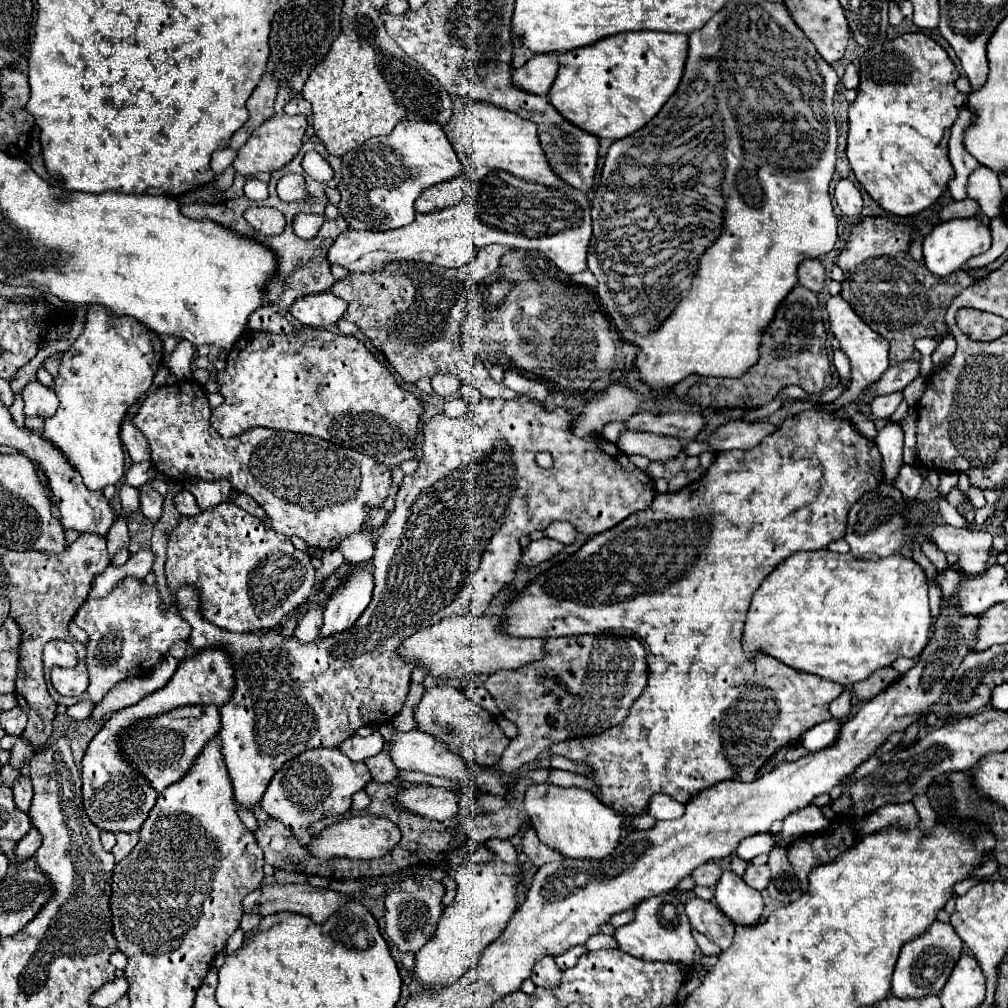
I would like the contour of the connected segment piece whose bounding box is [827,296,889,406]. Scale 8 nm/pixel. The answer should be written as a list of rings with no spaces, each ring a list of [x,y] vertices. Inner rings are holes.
[[[831,296],[827,302],[827,312],[829,312],[829,324],[833,334],[837,336],[837,340],[841,342],[841,350],[847,354],[849,362],[851,362],[851,370],[853,370],[853,380],[851,386],[833,402],[839,402],[841,406],[847,406],[851,402],[859,402],[863,392],[869,390],[881,376],[883,372],[889,368],[889,360],[887,360],[887,352],[889,352],[889,342],[875,334],[855,312],[853,308],[841,298],[841,296]]]

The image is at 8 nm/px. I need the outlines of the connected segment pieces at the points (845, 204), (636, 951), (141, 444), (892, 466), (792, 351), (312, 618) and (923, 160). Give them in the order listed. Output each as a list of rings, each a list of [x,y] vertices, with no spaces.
[[[843,178],[837,182],[833,196],[835,196],[835,200],[837,200],[837,204],[845,216],[857,216],[863,208],[861,192],[849,178]]]
[[[665,892],[643,900],[635,906],[635,920],[615,930],[615,940],[619,948],[635,958],[651,960],[651,962],[671,962],[683,966],[685,970],[697,974],[701,968],[701,950],[691,934],[691,924],[685,914],[685,906],[673,892]]]
[[[125,418],[121,424],[121,442],[129,450],[129,456],[133,462],[143,462],[143,460],[151,458],[147,438],[143,436],[141,430],[137,430],[137,426],[133,426],[133,422],[129,418]]]
[[[885,424],[875,438],[875,444],[881,452],[883,460],[883,476],[885,484],[893,486],[895,474],[899,474],[899,466],[903,466],[903,430],[899,424]]]
[[[795,286],[791,294],[783,300],[783,304],[777,310],[775,320],[769,324],[769,328],[763,334],[763,344],[761,344],[761,360],[741,378],[699,378],[691,388],[689,388],[689,404],[699,402],[701,406],[707,408],[759,408],[763,404],[769,404],[775,400],[775,396],[795,384],[801,386],[807,394],[819,394],[831,384],[831,362],[827,356],[827,328],[825,328],[825,314],[823,306],[819,302],[819,296],[805,286]]]
[[[317,606],[317,608],[311,608],[301,618],[301,622],[295,628],[295,636],[301,642],[311,642],[311,640],[315,640],[319,636],[321,626],[323,626],[323,606]]]
[[[911,32],[887,40],[881,50],[867,50],[861,58],[861,84],[857,100],[849,106],[847,158],[869,196],[891,214],[911,216],[937,200],[953,178],[953,166],[947,156],[951,126],[963,108],[967,96],[955,88],[959,72],[947,52],[927,34]]]

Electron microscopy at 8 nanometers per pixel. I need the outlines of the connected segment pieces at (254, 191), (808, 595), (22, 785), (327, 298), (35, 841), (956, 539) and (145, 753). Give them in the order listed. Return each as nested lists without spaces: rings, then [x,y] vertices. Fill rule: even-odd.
[[[249,178],[245,182],[245,196],[253,202],[263,202],[267,198],[267,184],[261,182],[261,180],[255,180],[255,178]]]
[[[831,550],[797,552],[779,564],[755,592],[747,612],[743,650],[753,658],[757,652],[769,654],[795,670],[851,686],[901,656],[917,658],[929,642],[929,628],[927,576],[911,558],[893,554],[865,560]]]
[[[23,776],[19,782],[15,782],[13,794],[15,794],[15,804],[17,804],[17,808],[27,814],[27,812],[29,812],[29,806],[31,806],[31,798],[33,798],[33,788],[31,788],[29,776]]]
[[[333,292],[303,296],[291,306],[291,314],[303,326],[331,328],[337,324],[347,310],[347,302],[337,298]]]
[[[31,830],[23,840],[19,840],[19,842],[17,842],[15,856],[17,856],[19,860],[31,858],[31,856],[37,852],[37,848],[39,848],[39,846],[41,846],[41,834],[39,834],[39,830]]]
[[[935,524],[931,536],[939,550],[951,552],[959,556],[959,566],[967,574],[979,574],[985,570],[985,562],[989,558],[993,536],[983,530],[967,530],[953,528],[947,524]]]
[[[181,706],[175,710],[169,710],[167,714],[157,714],[149,721],[135,722],[135,726],[127,728],[119,736],[119,744],[127,748],[125,750],[127,762],[131,760],[133,762],[131,766],[139,768],[139,774],[147,778],[153,790],[163,792],[167,786],[179,782],[191,770],[195,758],[205,748],[205,744],[217,736],[219,724],[221,722],[219,722],[217,706]],[[163,730],[167,730],[167,734],[163,734]]]

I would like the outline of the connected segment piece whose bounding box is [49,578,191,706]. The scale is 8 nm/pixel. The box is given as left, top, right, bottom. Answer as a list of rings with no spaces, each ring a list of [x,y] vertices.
[[[127,578],[123,584],[119,584],[107,598],[93,600],[87,598],[85,604],[77,610],[73,622],[89,634],[87,644],[87,670],[89,670],[89,688],[81,696],[59,696],[53,686],[49,684],[49,694],[55,698],[55,702],[71,706],[83,700],[101,702],[103,696],[113,688],[117,682],[137,676],[143,670],[151,670],[161,656],[169,652],[169,648],[185,640],[191,632],[191,626],[175,612],[175,606],[171,606],[167,612],[159,608],[161,600],[157,596],[155,586],[147,586],[143,580]]]

